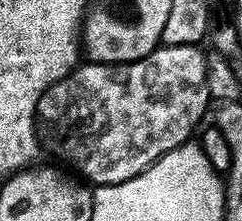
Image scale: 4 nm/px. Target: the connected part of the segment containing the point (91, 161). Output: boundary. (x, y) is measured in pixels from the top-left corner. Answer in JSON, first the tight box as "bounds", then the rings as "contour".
{"bounds":[33,44,213,186],"contour":[[[160,44],[158,49],[153,50],[149,55],[145,55],[136,61],[121,63],[120,65],[96,65],[94,63],[80,63],[71,72],[64,75],[60,81],[54,81],[39,96],[37,111],[33,114],[33,125],[37,130],[40,142],[55,145],[55,153],[59,157],[64,157],[70,168],[74,170],[80,178],[86,179],[92,186],[116,185],[125,183],[125,179],[133,179],[133,175],[141,175],[141,171],[148,169],[161,155],[176,149],[178,145],[188,144],[192,140],[191,132],[195,128],[200,128],[199,120],[207,113],[207,104],[212,104],[213,98],[207,86],[207,59],[208,54],[202,53],[199,45],[164,45]]]}

